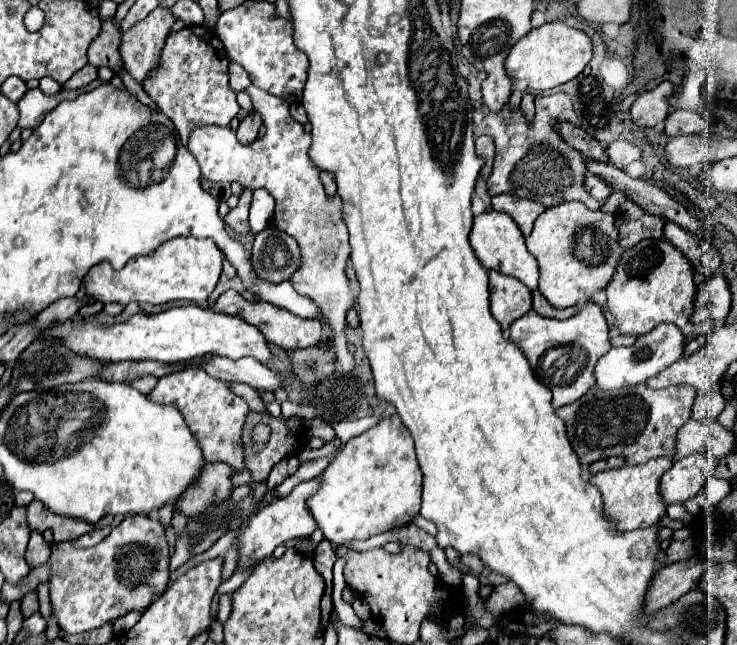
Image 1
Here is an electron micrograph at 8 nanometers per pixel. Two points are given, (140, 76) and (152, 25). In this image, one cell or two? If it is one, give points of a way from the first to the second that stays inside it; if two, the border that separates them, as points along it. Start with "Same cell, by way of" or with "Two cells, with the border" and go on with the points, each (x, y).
Same cell, by way of (141, 69)

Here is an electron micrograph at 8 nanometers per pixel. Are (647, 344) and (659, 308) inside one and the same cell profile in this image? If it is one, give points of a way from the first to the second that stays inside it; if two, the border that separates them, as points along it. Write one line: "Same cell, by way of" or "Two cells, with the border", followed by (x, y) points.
Two cells, with the border (639, 337), (643, 336), (643, 334), (648, 334), (659, 324), (671, 323), (676, 324), (687, 338)

